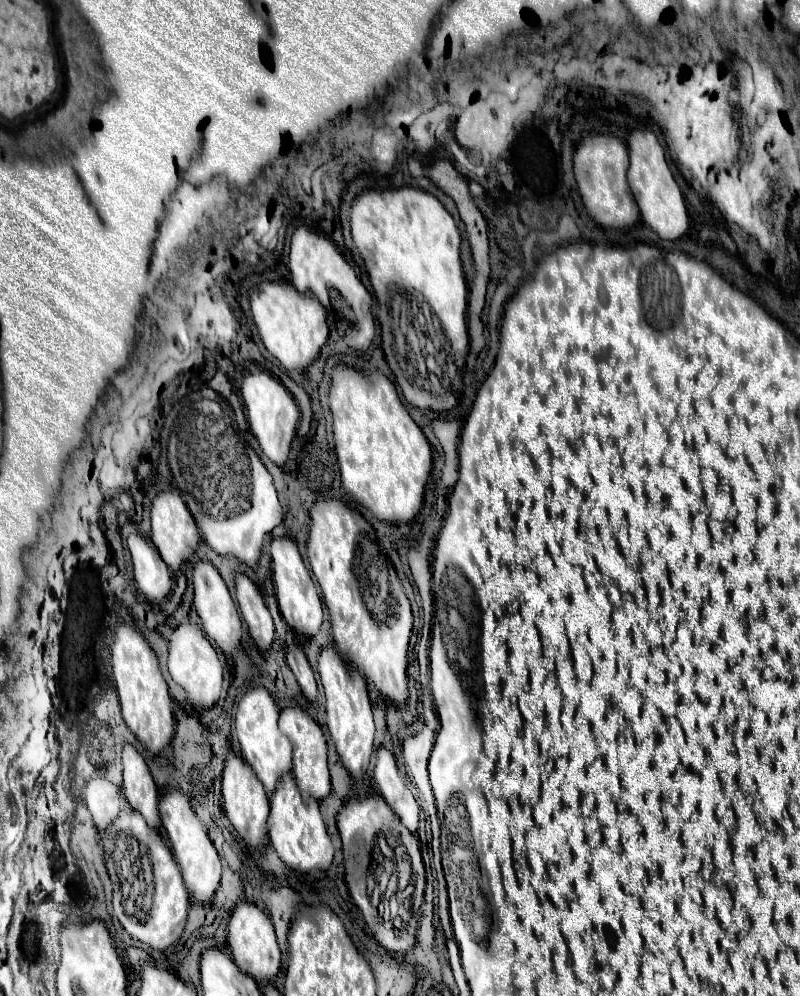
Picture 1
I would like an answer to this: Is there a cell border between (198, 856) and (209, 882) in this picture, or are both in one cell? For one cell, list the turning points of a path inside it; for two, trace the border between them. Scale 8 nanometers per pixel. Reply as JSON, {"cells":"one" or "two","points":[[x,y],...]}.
{"cells":"one","points":[[207,869]]}

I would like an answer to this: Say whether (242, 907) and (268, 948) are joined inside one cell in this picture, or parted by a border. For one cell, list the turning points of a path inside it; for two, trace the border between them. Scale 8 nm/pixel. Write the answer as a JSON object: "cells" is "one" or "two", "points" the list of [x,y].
{"cells":"one","points":[[258,942]]}

